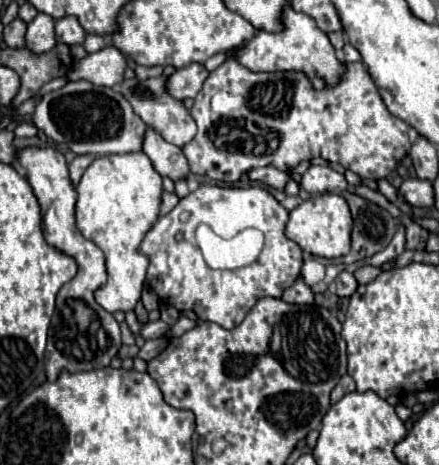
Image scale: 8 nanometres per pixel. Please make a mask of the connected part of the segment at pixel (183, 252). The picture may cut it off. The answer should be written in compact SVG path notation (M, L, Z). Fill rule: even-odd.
M202 183L196 191L182 197L170 213L158 217L144 235L138 251L150 259L146 281L162 303L178 311L192 309L200 321L212 321L224 329L234 329L244 321L258 299L280 297L300 275L302 249L284 235L286 221L288 211L264 187L218 187ZM198 223L206 223L220 237L234 237L246 227L256 227L266 233L266 245L254 265L236 271L214 271L204 263L194 241Z

